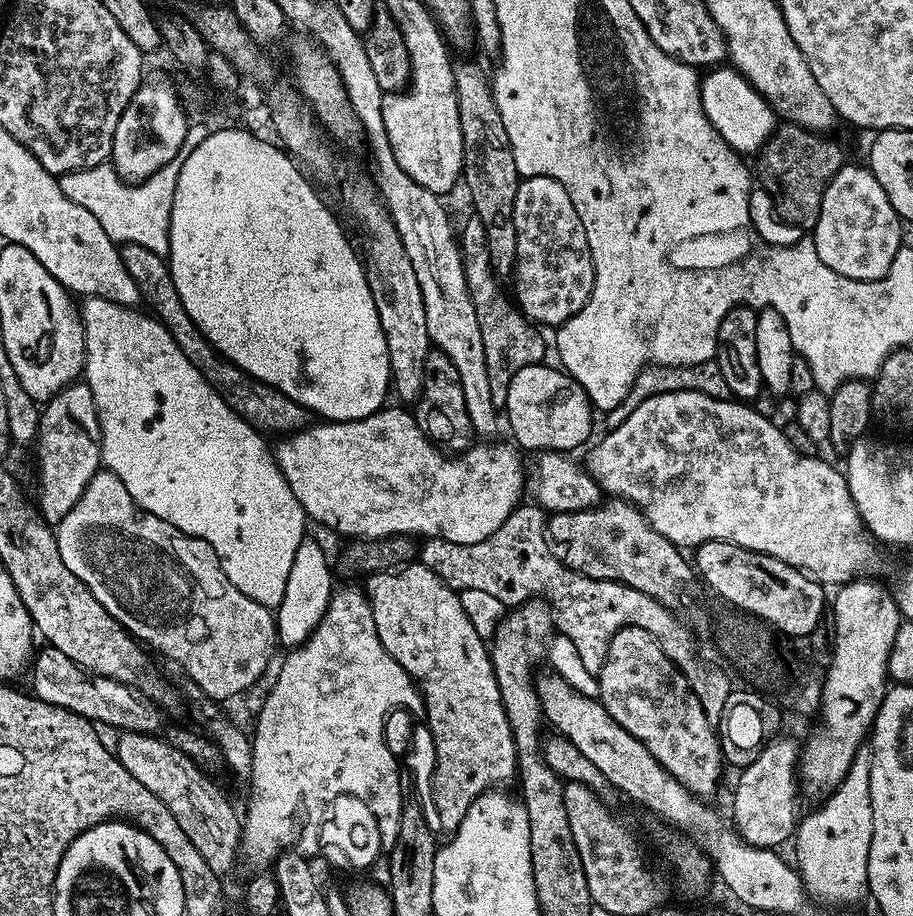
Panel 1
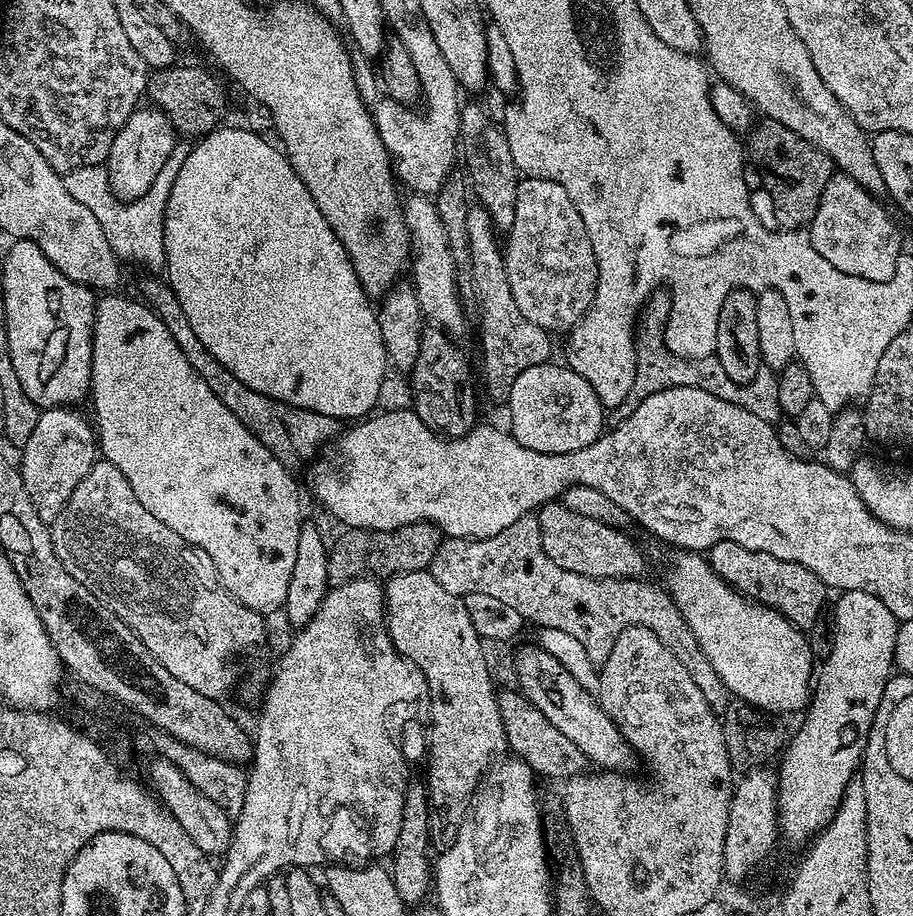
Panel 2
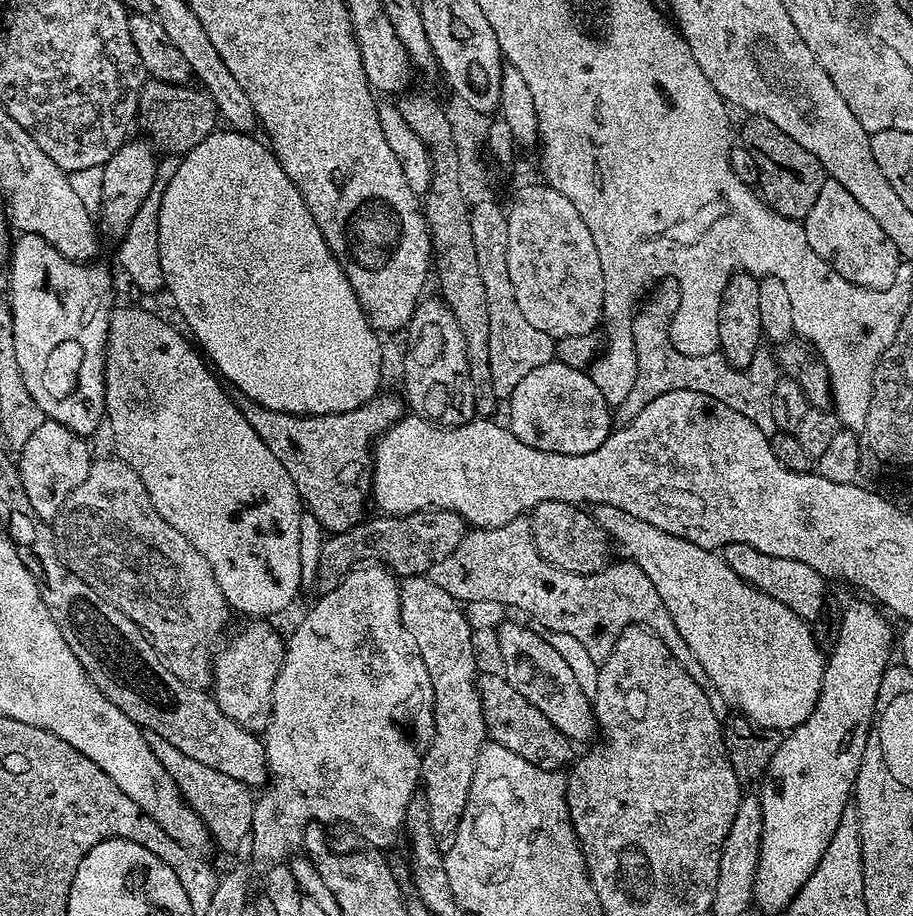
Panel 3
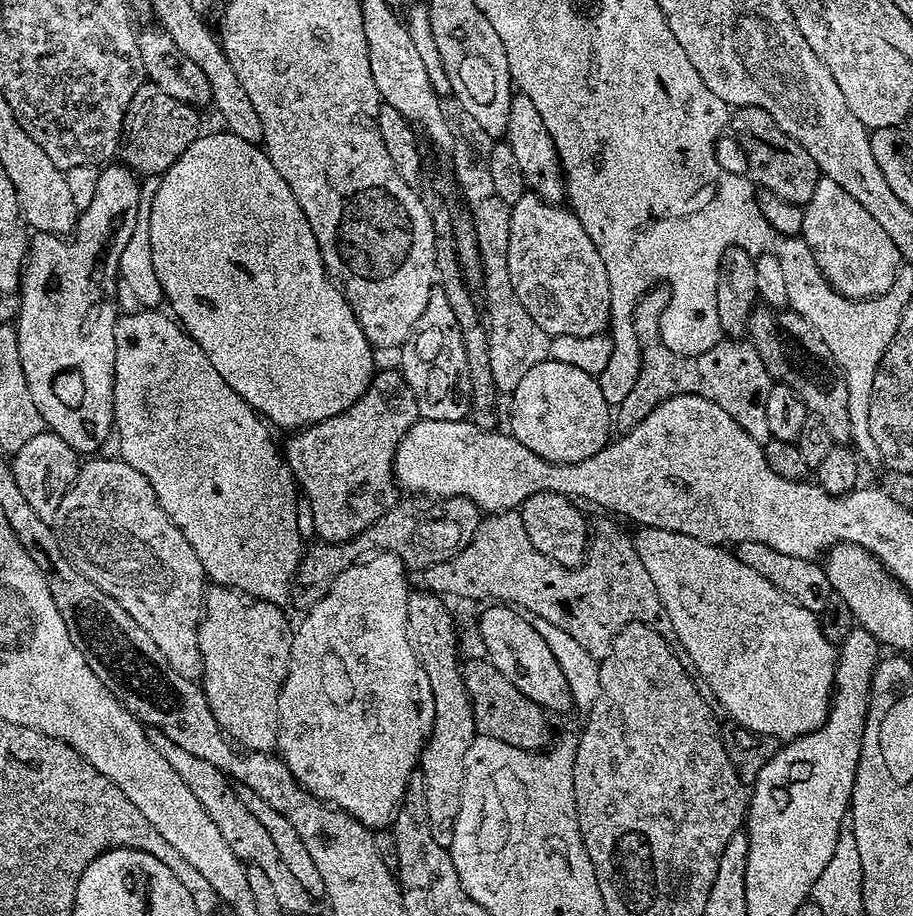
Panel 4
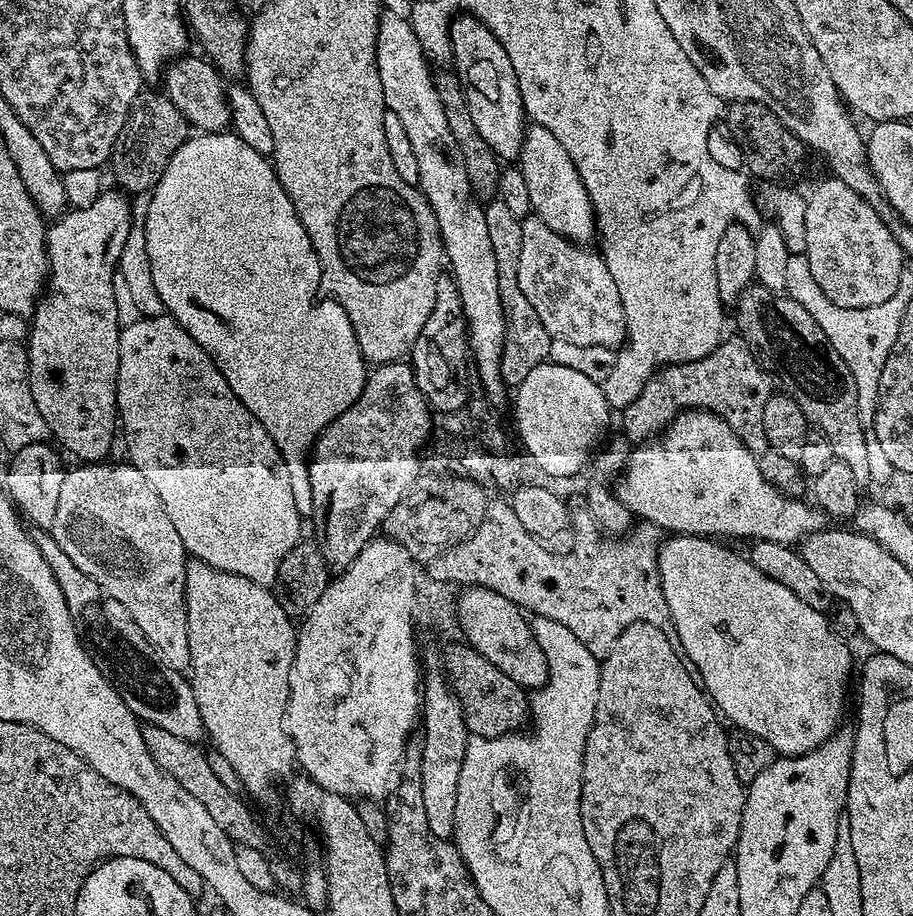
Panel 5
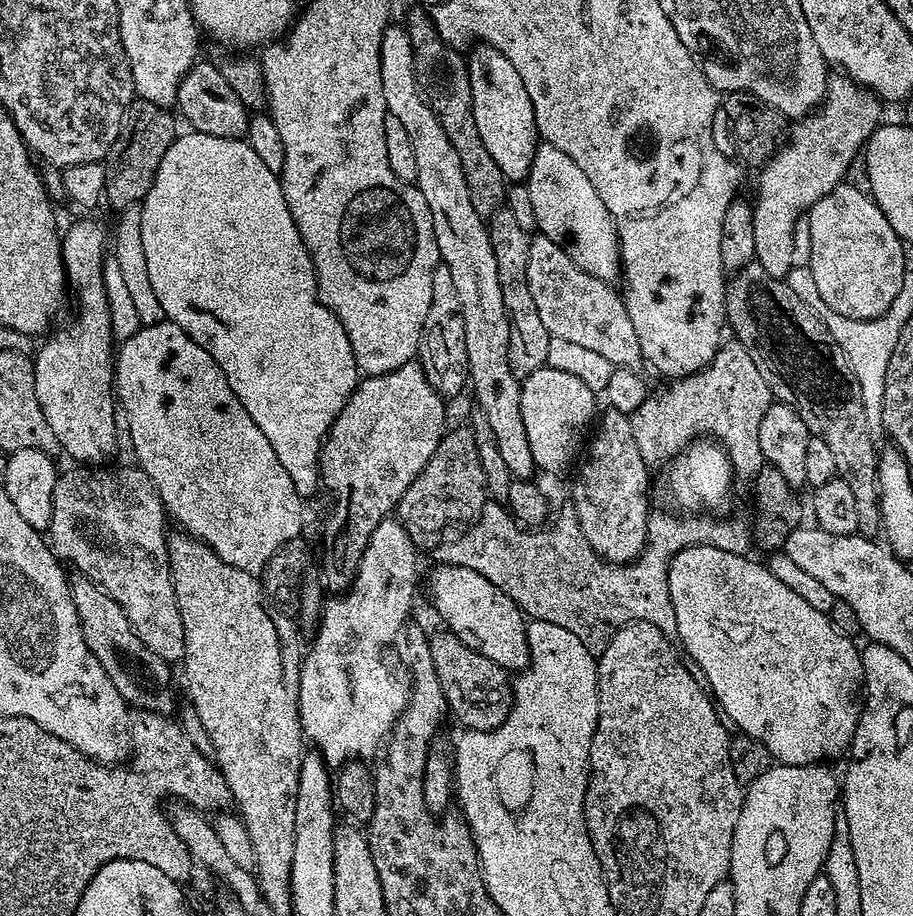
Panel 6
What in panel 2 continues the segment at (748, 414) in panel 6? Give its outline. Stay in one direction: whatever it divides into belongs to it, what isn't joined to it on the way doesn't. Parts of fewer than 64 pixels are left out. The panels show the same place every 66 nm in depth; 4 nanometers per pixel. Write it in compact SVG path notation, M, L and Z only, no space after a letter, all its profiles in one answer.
M657 290L648 297L643 308L640 309L634 325L634 351L636 354L636 369L630 390L626 398L617 408L611 409L610 420L613 425L618 425L623 420L628 420L642 402L650 394L658 394L658 390L677 388L678 386L694 386L722 398L726 402L734 402L750 414L758 414L762 422L776 426L781 423L782 413L778 406L778 376L773 369L761 367L761 370L748 384L739 384L722 370L722 362L715 355L703 356L687 360L668 349L664 341L664 330L668 327L668 313L670 311L670 296L667 291Z

